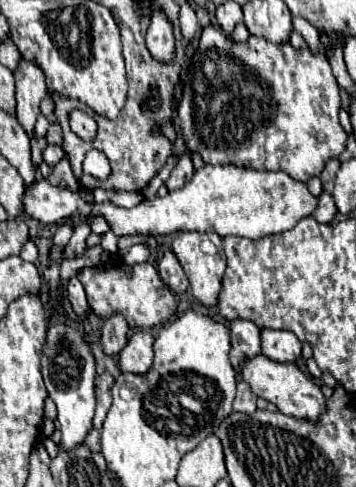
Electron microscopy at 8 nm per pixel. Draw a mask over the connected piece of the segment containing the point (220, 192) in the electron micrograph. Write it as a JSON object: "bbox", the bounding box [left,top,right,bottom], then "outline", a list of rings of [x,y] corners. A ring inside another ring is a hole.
{"bbox":[24,165,318,239],"outline":[[[204,165],[202,169],[196,169],[192,181],[184,187],[170,191],[166,197],[144,199],[132,209],[118,207],[110,201],[88,203],[78,191],[52,187],[44,179],[28,187],[24,193],[24,215],[28,217],[34,217],[42,223],[58,223],[60,219],[70,219],[74,215],[82,219],[104,217],[116,237],[156,237],[180,231],[210,231],[218,233],[220,237],[236,235],[246,239],[262,239],[292,229],[300,219],[312,215],[316,205],[318,199],[308,191],[306,183],[294,181],[284,171],[258,171],[236,165]]]}

